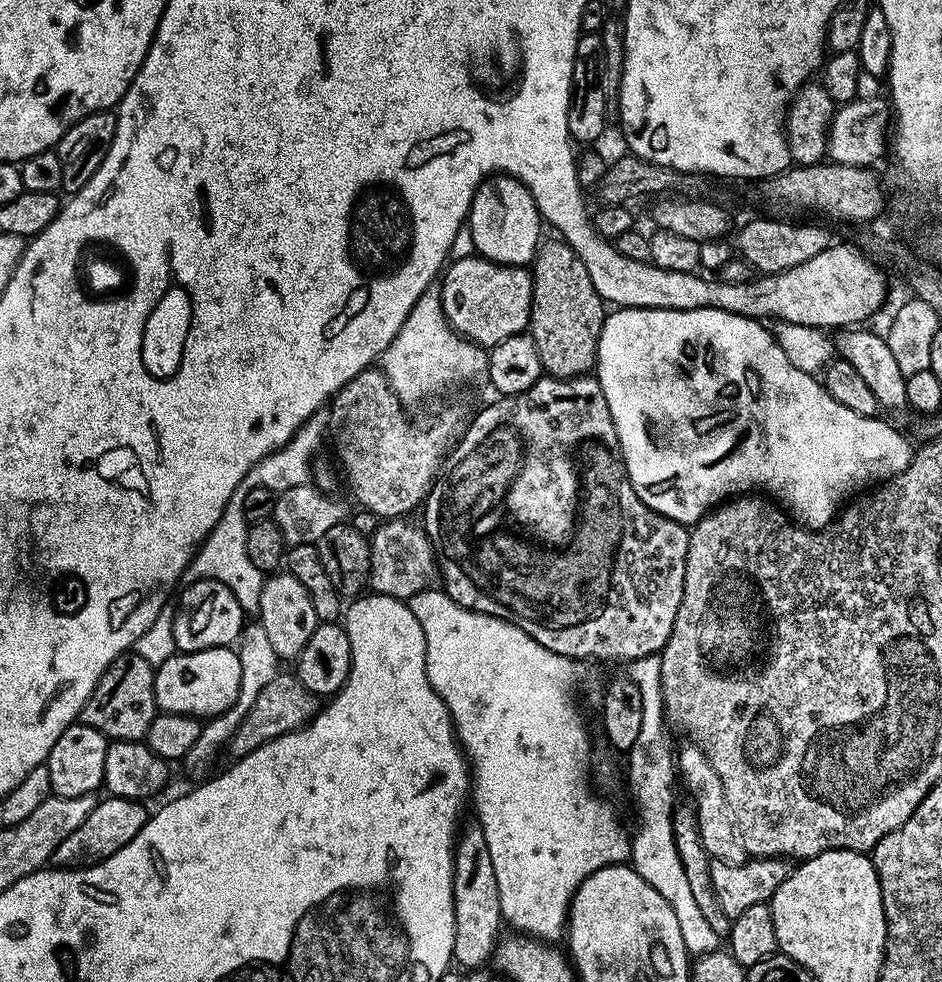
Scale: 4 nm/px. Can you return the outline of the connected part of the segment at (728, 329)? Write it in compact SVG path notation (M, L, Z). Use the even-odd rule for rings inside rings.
M616 308L605 315L596 347L594 375L600 381L610 414L613 416L617 442L620 444L628 480L634 486L638 498L642 498L642 502L650 506L650 510L676 520L682 525L691 526L697 520L701 520L717 502L724 502L729 498L759 490L761 493L769 492L769 494L764 493L769 497L777 496L772 498L779 501L785 509L793 508L797 516L795 519L801 525L819 530L836 519L838 509L853 495L851 492L855 488L867 489L877 482L887 482L893 476L902 474L906 466L910 466L914 455L914 444L911 444L902 433L895 432L886 421L882 420L883 418L863 416L855 413L849 406L844 406L842 402L836 401L815 375L803 372L797 366L790 364L775 335L769 329L767 332L760 324L763 323L751 316L739 316L717 308L695 308L685 312L669 308ZM691 340L700 348L708 348L708 364L704 361L702 353L695 352L688 345Z

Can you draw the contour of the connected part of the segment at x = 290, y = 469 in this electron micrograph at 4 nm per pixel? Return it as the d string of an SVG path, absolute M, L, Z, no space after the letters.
M327 411L315 412L294 433L290 438L290 442L286 442L281 448L274 450L266 458L259 460L248 471L246 478L242 478L238 490L234 490L234 494L230 498L222 518L214 526L214 530L204 540L204 543L197 548L196 555L193 556L192 561L188 563L186 576L189 581L217 580L222 582L228 585L228 589L232 591L234 598L238 598L238 606L242 606L244 613L259 613L260 603L262 602L262 586L266 576L265 573L258 570L258 566L254 566L254 562L250 562L250 558L246 554L246 534L249 526L248 519L244 513L246 494L250 494L250 490L255 488L268 488L272 492L279 494L290 490L294 486L302 486L309 483L313 479L314 468L313 465L308 465L308 459L311 458L312 451L323 440L325 443L326 429L329 424L330 416Z

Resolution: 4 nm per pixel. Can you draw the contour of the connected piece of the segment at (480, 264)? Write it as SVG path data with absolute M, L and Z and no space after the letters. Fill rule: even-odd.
M479 254L464 256L447 265L443 273L444 285L438 288L440 303L453 325L461 333L467 334L475 343L490 350L498 341L521 335L529 327L532 319L532 278L533 273L524 266L501 266L485 260Z

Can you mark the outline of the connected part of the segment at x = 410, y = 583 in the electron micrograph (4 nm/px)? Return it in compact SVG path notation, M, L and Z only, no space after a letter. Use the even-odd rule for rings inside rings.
M388 518L378 526L370 538L372 554L367 587L381 596L393 596L407 602L411 596L427 592L438 580L437 549L419 523L411 524L408 518Z

